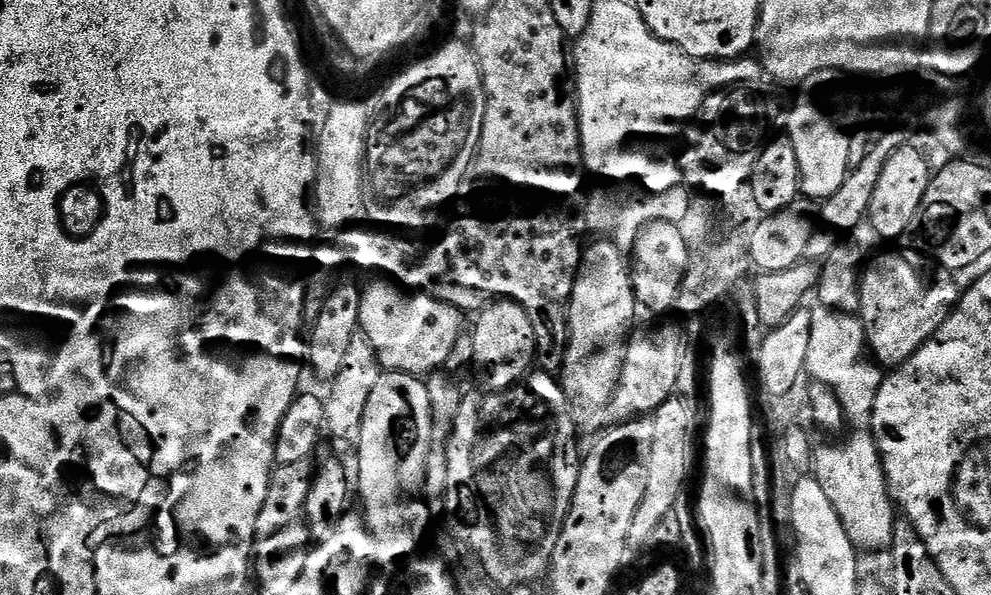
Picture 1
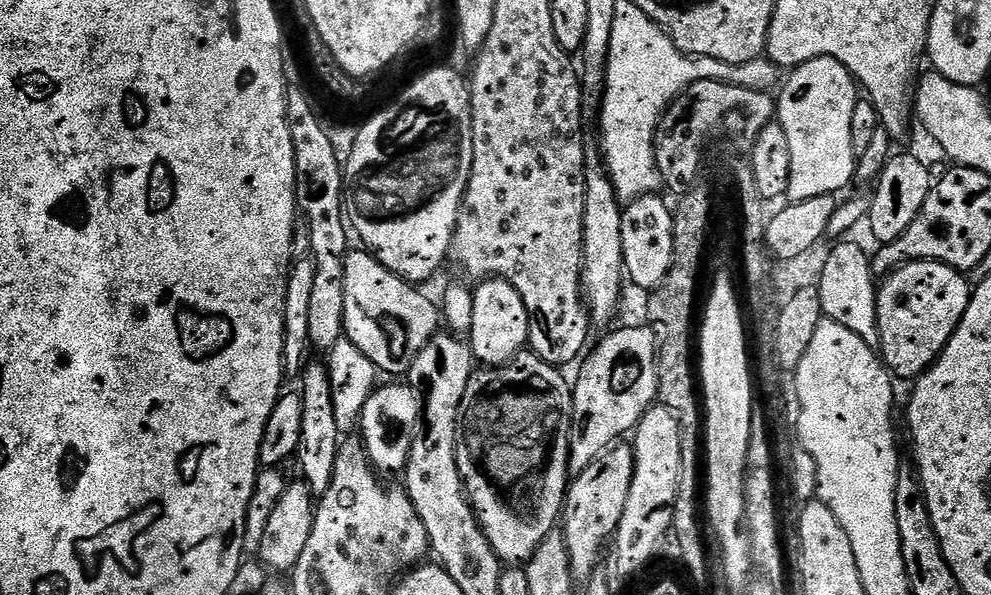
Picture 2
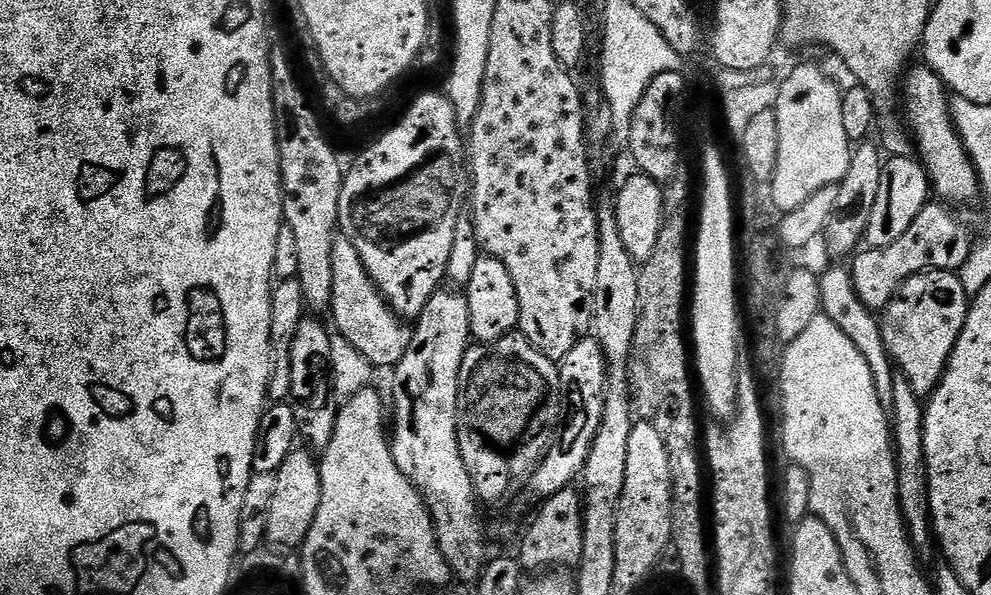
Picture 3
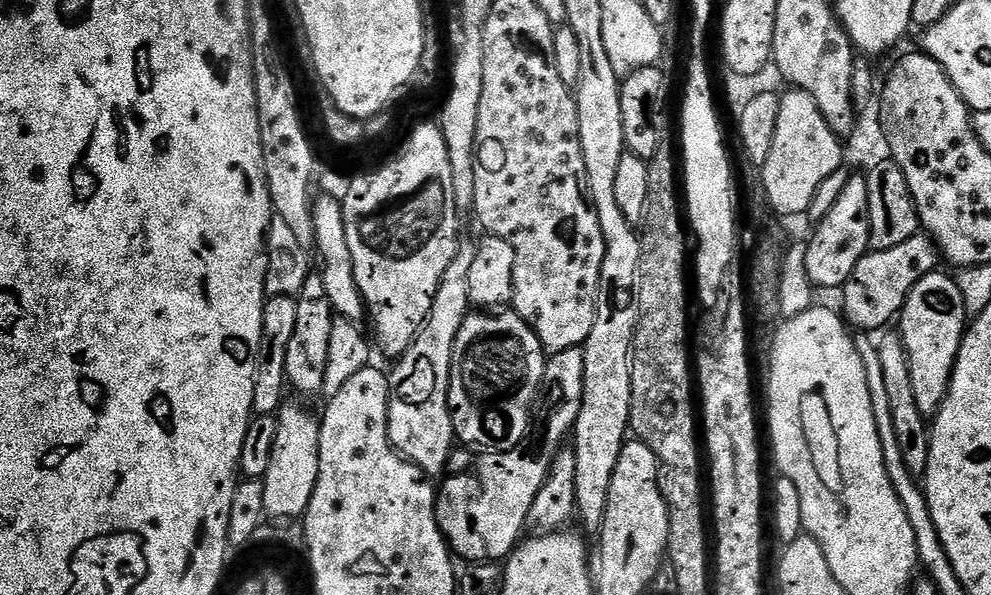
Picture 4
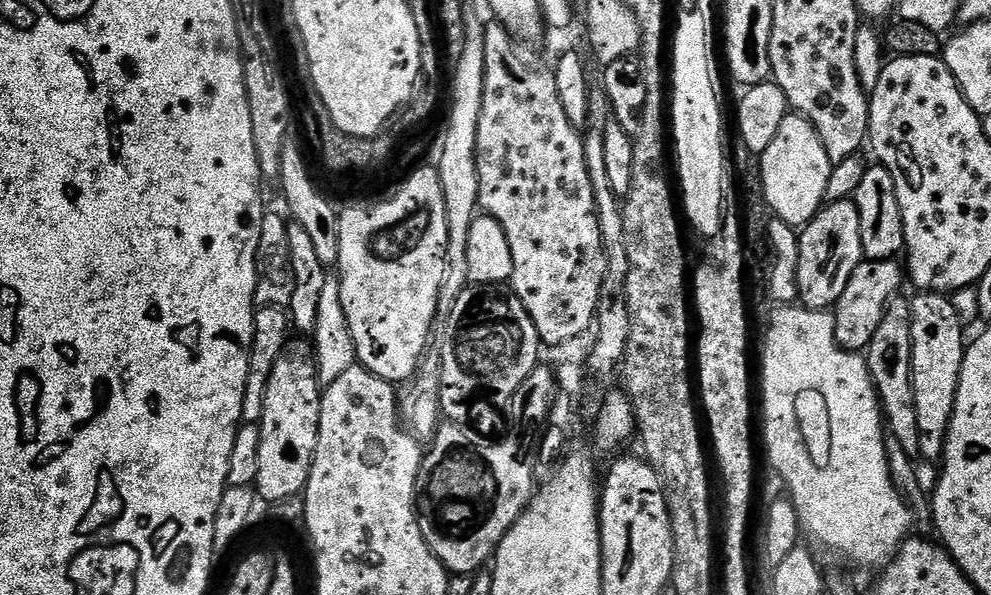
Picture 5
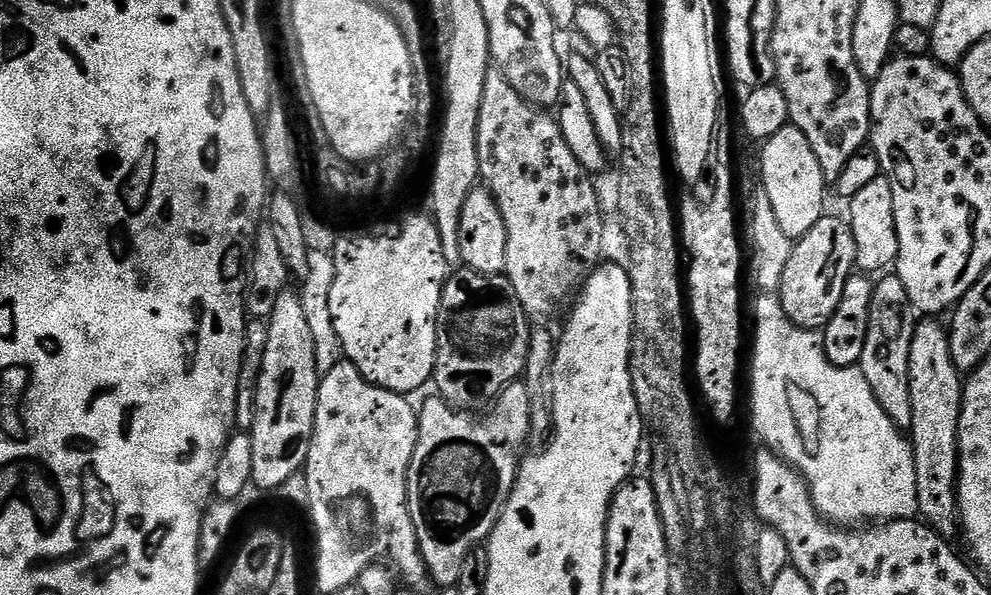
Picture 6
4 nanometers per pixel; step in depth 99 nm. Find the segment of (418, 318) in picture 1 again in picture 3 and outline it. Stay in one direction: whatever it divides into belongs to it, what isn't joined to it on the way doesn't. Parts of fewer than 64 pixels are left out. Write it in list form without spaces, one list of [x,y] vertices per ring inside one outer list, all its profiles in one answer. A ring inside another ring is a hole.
[[[337,235],[332,241],[334,264],[334,288],[332,290],[331,323],[336,323],[335,331],[344,336],[358,351],[365,356],[373,369],[395,369],[396,363],[406,354],[412,341],[412,328],[393,312],[387,300],[376,288],[376,283],[364,269],[362,258],[351,240],[344,235]]]

